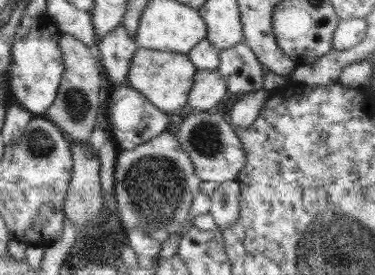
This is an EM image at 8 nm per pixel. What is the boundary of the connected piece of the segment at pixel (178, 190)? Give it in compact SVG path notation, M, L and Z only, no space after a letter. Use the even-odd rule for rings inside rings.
M164 130L142 145L120 150L114 173L116 211L126 229L140 228L161 245L189 223L189 209L201 192L202 180L196 175L192 160L176 139L176 134Z

